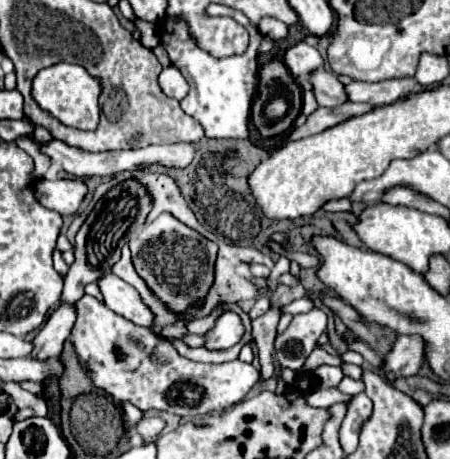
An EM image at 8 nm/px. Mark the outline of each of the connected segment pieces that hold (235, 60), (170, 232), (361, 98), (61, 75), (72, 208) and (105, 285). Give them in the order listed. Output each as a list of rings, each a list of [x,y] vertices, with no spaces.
[[[219,6],[219,16],[231,16],[237,24],[245,26],[251,42],[245,54],[241,56],[229,56],[229,58],[215,58],[203,52],[193,44],[193,38],[189,36],[189,30],[185,28],[185,22],[175,22],[165,18],[159,26],[159,38],[163,48],[167,50],[173,66],[181,70],[185,80],[189,82],[189,94],[181,100],[181,108],[195,118],[207,138],[233,138],[243,140],[249,138],[249,114],[251,114],[251,102],[255,98],[255,86],[257,86],[257,46],[261,44],[261,32],[245,20],[243,12],[237,12],[233,8]]]
[[[161,214],[151,224],[143,226],[129,238],[133,264],[137,274],[173,308],[175,312],[185,310],[191,302],[205,298],[213,284],[213,264],[217,258],[217,244],[197,234],[193,228],[181,224],[169,214]]]
[[[383,80],[383,82],[353,82],[347,86],[351,102],[367,102],[367,104],[393,104],[401,98],[407,98],[415,90],[415,80]]]
[[[55,64],[49,68],[43,68],[35,80],[33,80],[33,98],[37,104],[53,114],[57,120],[61,120],[67,126],[79,128],[79,130],[93,130],[99,124],[99,94],[101,94],[101,82],[85,72],[79,64]]]
[[[77,178],[77,180],[39,180],[35,184],[35,194],[37,200],[59,214],[77,214],[85,194],[87,194],[87,184]]]
[[[109,274],[99,280],[99,288],[105,298],[107,308],[111,308],[113,312],[125,316],[127,320],[131,320],[139,326],[145,326],[145,328],[153,326],[155,314],[145,306],[139,292],[131,284]]]

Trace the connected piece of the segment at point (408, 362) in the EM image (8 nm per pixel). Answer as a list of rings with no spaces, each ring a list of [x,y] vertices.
[[[417,334],[399,336],[393,350],[383,356],[383,374],[387,380],[399,376],[413,376],[425,362],[425,340]]]

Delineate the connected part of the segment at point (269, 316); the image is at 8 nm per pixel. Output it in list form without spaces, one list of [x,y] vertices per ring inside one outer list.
[[[269,308],[263,316],[253,320],[253,338],[259,350],[261,378],[273,376],[273,342],[275,342],[275,328],[279,318],[281,318],[281,310]]]

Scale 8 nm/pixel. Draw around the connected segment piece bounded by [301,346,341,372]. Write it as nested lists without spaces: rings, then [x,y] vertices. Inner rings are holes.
[[[317,346],[317,348],[311,352],[311,356],[307,358],[307,362],[305,362],[305,366],[303,366],[301,372],[313,372],[315,368],[319,368],[319,366],[323,366],[323,364],[341,366],[341,356],[333,356],[333,354],[329,354],[327,350],[323,350],[323,346]]]

